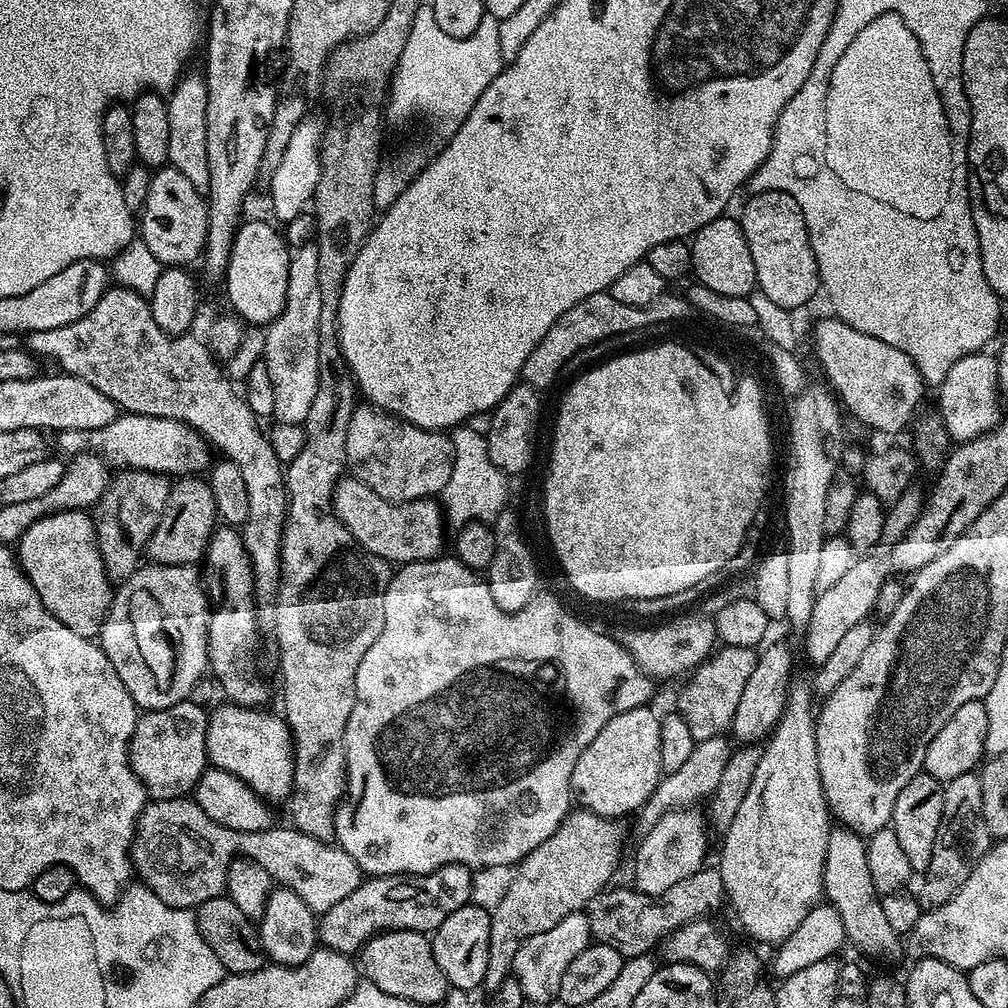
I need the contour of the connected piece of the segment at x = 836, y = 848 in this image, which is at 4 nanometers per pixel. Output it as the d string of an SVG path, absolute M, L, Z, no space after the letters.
M833 827L826 842L826 866L824 867L824 896L838 910L842 918L844 939L853 944L864 956L881 960L884 964L896 964L906 956L906 944L902 934L890 926L882 910L882 897L876 891L874 878L870 874L868 845L865 837L852 828Z

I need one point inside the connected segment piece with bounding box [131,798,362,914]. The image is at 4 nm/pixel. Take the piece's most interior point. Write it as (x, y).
(181, 855)

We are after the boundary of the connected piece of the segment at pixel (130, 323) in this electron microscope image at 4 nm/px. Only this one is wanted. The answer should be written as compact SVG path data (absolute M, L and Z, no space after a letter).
M112 286L107 289L104 296L98 301L89 313L84 317L78 318L77 321L71 322L69 325L61 326L54 330L42 330L38 333L28 333L26 336L27 351L31 352L37 358L49 356L54 363L57 364L61 373L73 376L74 378L82 378L82 382L90 382L90 386L94 386L94 390L102 390L102 394L106 394L106 398L110 398L116 404L117 409L123 410L125 413L133 412L134 414L142 414L143 416L153 416L154 418L170 418L171 420L182 420L189 424L191 428L196 429L213 449L221 448L223 455L227 459L234 462L234 466L238 466L242 470L242 479L246 481L246 495L250 501L250 518L242 526L242 535L244 537L244 545L248 551L248 557L252 563L252 587L257 597L268 598L275 597L280 590L280 543L284 537L284 520L288 517L288 489L286 487L286 468L280 463L278 454L274 454L274 446L271 439L260 429L261 421L250 410L250 406L244 401L243 395L224 377L224 372L219 368L217 357L213 356L212 349L208 347L203 339L200 340L196 334L185 334L183 336L168 336L162 330L162 326L158 326L158 322L154 322L152 311L145 297L138 295L134 290L129 288L121 288Z

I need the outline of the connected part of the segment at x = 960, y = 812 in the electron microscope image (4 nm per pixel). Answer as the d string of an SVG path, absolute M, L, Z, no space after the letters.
M976 772L958 774L958 778L944 784L944 801L942 802L942 822L938 822L938 838L934 838L934 854L930 857L930 866L924 873L918 896L925 905L935 906L950 902L954 894L970 878L970 870L992 847L994 837L986 826L982 814L982 782Z

